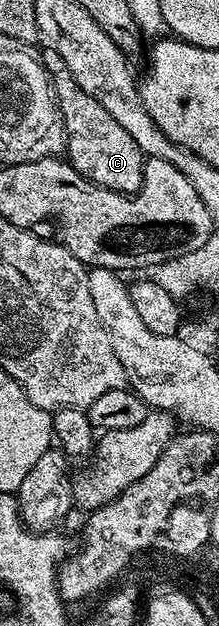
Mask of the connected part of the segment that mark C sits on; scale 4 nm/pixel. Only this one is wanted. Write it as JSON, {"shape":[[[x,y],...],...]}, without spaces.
{"shape":[[[47,47],[44,50],[41,60],[51,77],[63,120],[66,160],[85,180],[95,185],[118,193],[135,193],[143,182],[145,158],[141,147],[133,143],[132,137],[122,129],[117,119],[113,119],[113,115],[109,115],[109,111],[105,111],[105,107],[101,107],[101,103],[97,103],[97,99],[93,99],[93,95],[85,95],[85,91],[77,87],[77,79],[73,79],[69,67],[65,67],[65,59],[61,59],[55,49]]]}

